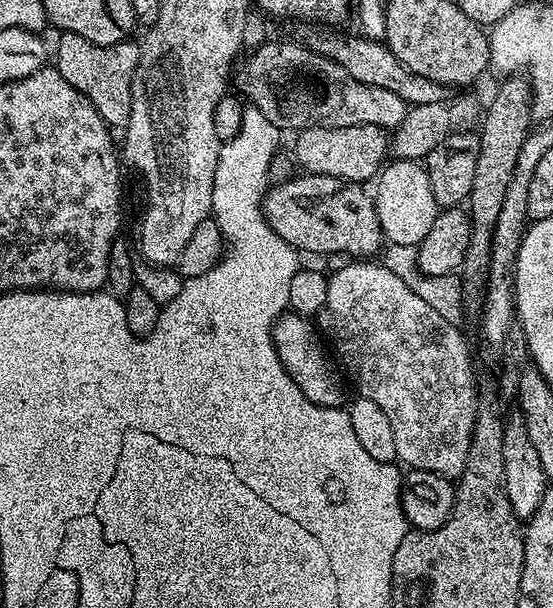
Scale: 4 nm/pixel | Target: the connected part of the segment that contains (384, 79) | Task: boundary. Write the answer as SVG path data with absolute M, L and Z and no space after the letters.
M327 27L323 32L323 57L328 57L331 61L336 61L353 79L361 79L361 83L369 83L377 87L385 87L385 91L393 91L393 95L401 95L401 99L406 101L408 106L424 105L425 103L441 103L450 101L453 93L450 88L433 79L425 79L425 75L411 73L397 55L388 49L384 42L373 42L362 35L355 37L345 37L335 33L334 28Z

